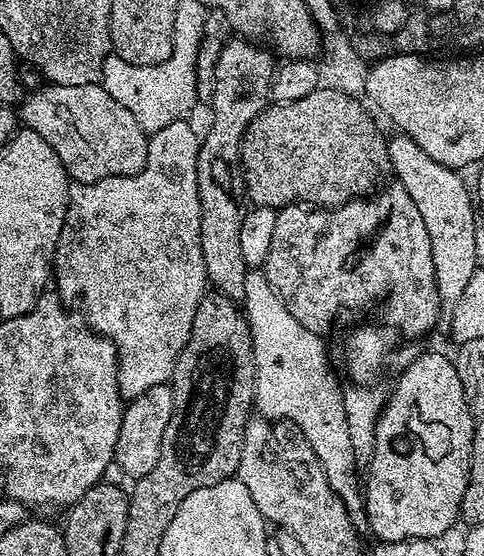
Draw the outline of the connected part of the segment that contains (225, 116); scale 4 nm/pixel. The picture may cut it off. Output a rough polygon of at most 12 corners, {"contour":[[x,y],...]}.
{"contour":[[234,42],[214,60],[214,117],[197,154],[206,283],[246,299],[238,177],[270,58]]}

